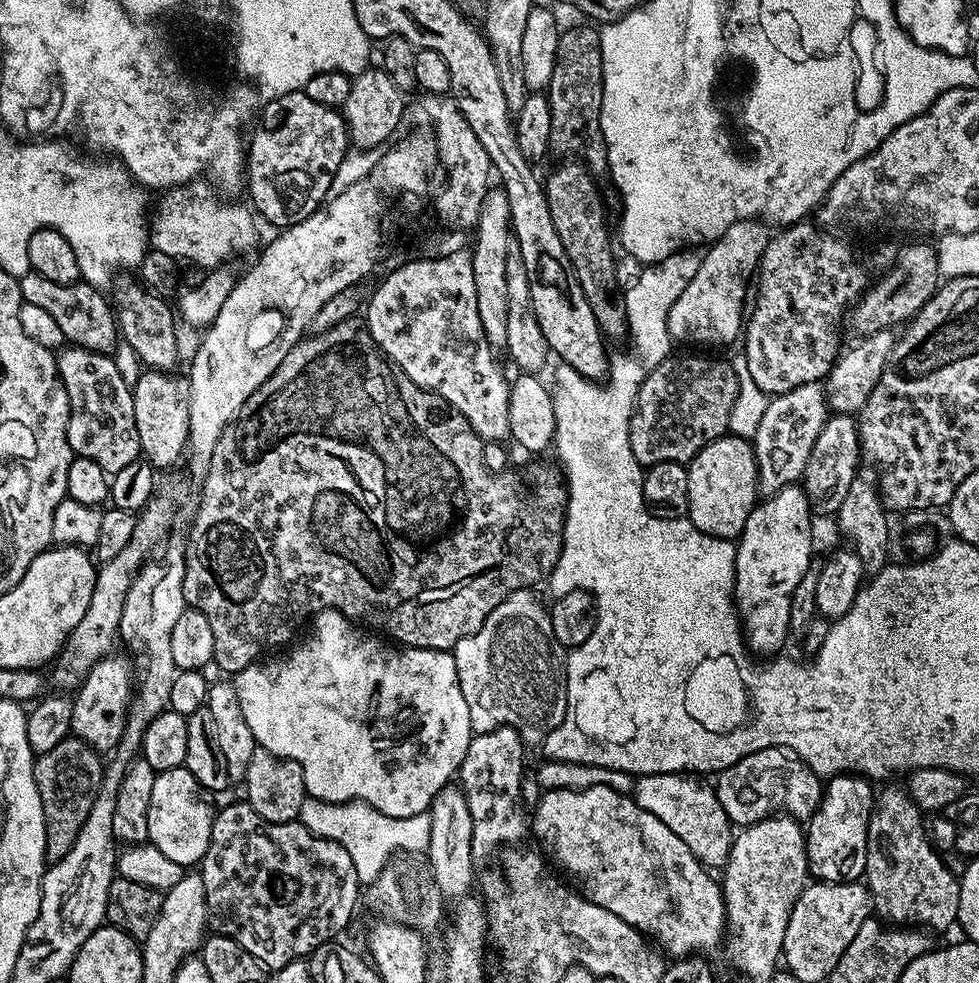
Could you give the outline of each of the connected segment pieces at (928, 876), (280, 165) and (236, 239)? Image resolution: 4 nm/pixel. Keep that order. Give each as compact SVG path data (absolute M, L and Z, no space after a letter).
M903 787L884 788L875 793L872 816L868 819L866 870L863 879L872 896L875 915L892 926L923 926L925 929L948 928L957 923L960 882L957 873L948 869L945 857L933 848L924 832L925 817Z
M303 90L282 94L267 101L263 107L260 125L257 126L252 140L250 136L246 144L246 193L252 199L251 207L260 216L264 215L276 230L283 230L310 218L310 214L314 214L333 191L332 179L335 178L348 148L350 149L348 127L337 109L327 108L306 98Z
M204 184L167 189L149 219L149 245L179 261L211 270L221 267L229 256L252 249L258 242L255 215L249 207L218 200Z

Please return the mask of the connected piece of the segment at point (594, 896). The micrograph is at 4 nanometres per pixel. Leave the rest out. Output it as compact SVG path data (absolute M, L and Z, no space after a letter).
M590 786L582 790L570 790L569 788L554 790L550 788L541 795L532 813L530 816L531 835L533 837L536 835L537 838L540 839L541 846L539 845L539 847L546 853L547 859L551 861L565 877L572 876L573 881L571 880L571 883L575 885L581 896L585 896L588 900L593 900L595 904L602 906L602 910L610 910L610 914L618 914L618 918L622 918L622 922L634 926L641 935L651 938L653 941L656 939L661 945L656 944L659 945L665 953L668 951L669 954L672 955L672 958L688 958L693 954L704 954L700 952L708 952L711 948L718 947L719 944L721 947L722 937L726 932L724 894L721 885L717 883L717 881L715 884L715 882L712 881L713 873L705 868L699 860L696 860L694 854L690 854L686 842L682 842L682 838L678 838L678 834L673 834L659 818L654 818L654 814L648 813L647 810L642 810L642 806L638 806L631 795L614 790L610 786Z

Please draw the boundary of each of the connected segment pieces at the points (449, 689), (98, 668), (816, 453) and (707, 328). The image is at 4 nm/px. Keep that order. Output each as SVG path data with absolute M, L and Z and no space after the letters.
M323 608L311 617L311 624L312 633L289 656L280 656L277 660L264 658L235 673L234 683L238 690L238 698L242 702L242 718L246 718L247 724L250 725L257 745L270 750L270 754L280 756L283 760L298 762L298 766L302 766L306 790L311 799L335 804L345 804L347 800L361 800L390 818L425 815L432 807L433 798L443 788L449 787L451 780L448 779L451 776L453 779L459 773L460 763L462 758L466 758L466 750L474 735L470 722L470 706L466 706L466 698L462 698L458 670L451 651L439 652L433 648L410 648L385 642L379 635L365 630L359 623L343 616L337 608Z
M116 655L105 656L90 669L80 687L75 689L72 700L71 735L101 754L111 753L120 745L128 721L128 706L134 695L133 665Z
M838 412L829 415L822 426L822 434L814 441L814 450L810 450L810 458L806 458L806 470L802 477L802 487L808 505L817 517L835 517L836 512L846 499L847 492L854 478L861 471L860 425L855 415Z
M759 219L736 220L734 226L730 226L730 230L726 230L726 234L722 234L719 239L711 241L707 245L708 253L705 251L700 257L698 274L694 274L694 278L690 278L690 286L686 286L686 290L682 290L678 302L674 302L674 306L670 306L668 311L668 332L673 341L689 340L692 344L728 344L735 336L737 339L741 335L746 324L744 287L747 286L751 276L753 279L770 239L770 232L767 232L763 226L765 227Z

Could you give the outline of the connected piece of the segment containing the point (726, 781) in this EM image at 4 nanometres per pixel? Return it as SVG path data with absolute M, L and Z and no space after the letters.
M779 747L747 752L738 762L722 769L715 777L714 791L722 810L736 826L747 826L783 814L806 822L818 810L825 785L797 756Z

